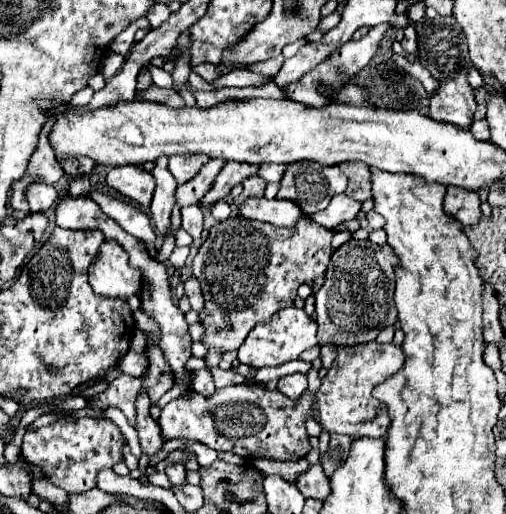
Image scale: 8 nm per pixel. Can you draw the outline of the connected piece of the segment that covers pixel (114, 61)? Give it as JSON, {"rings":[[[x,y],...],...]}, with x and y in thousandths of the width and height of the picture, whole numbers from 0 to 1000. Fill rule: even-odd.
{"rings":[[[215,101],[200,123],[198,142],[209,156],[229,146],[247,121],[247,111],[227,101]]]}

